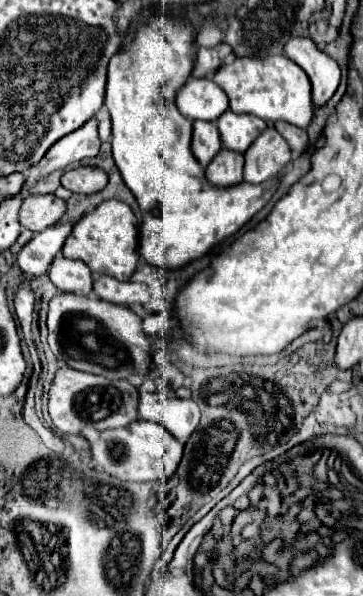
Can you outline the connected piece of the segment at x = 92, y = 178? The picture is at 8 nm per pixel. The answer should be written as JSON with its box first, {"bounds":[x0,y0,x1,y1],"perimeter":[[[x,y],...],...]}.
{"bounds":[61,166,107,194],"perimeter":[[[81,166],[75,170],[69,170],[61,176],[61,184],[79,194],[95,194],[107,186],[107,174],[101,168],[95,166]]]}

